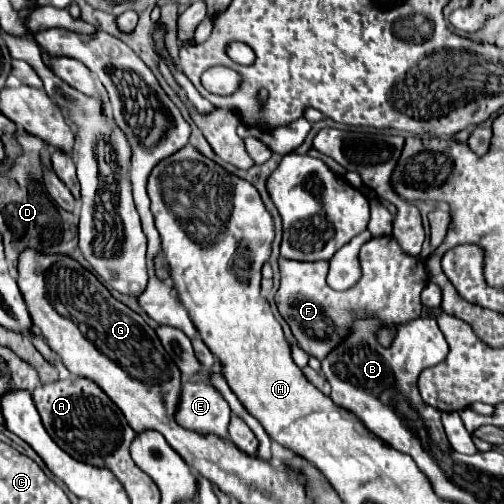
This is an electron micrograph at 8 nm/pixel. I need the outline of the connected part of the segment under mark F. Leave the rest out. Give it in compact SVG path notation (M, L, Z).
M393 236L371 238L360 249L362 274L357 284L349 290L337 292L327 284L329 262L299 262L279 258L281 286L275 294L277 308L287 320L297 344L317 360L323 360L333 348L337 348L353 332L353 324L359 318L377 318L381 328L377 340L381 346L389 346L397 334L399 324L407 324L421 316L419 294L427 286L427 272L423 260L405 256Z

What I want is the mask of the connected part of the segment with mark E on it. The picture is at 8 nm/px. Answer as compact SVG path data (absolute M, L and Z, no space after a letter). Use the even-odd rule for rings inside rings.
M185 382L175 420L179 426L197 434L215 434L229 438L229 404L209 382Z

